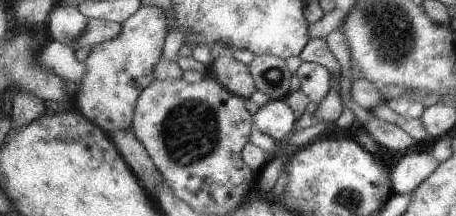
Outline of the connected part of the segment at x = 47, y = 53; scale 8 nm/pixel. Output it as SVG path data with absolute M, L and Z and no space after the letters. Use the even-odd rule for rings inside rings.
M51 41L41 49L37 63L41 63L45 69L51 69L55 75L73 81L77 85L83 81L87 71L84 62L77 61L76 49L57 41Z

